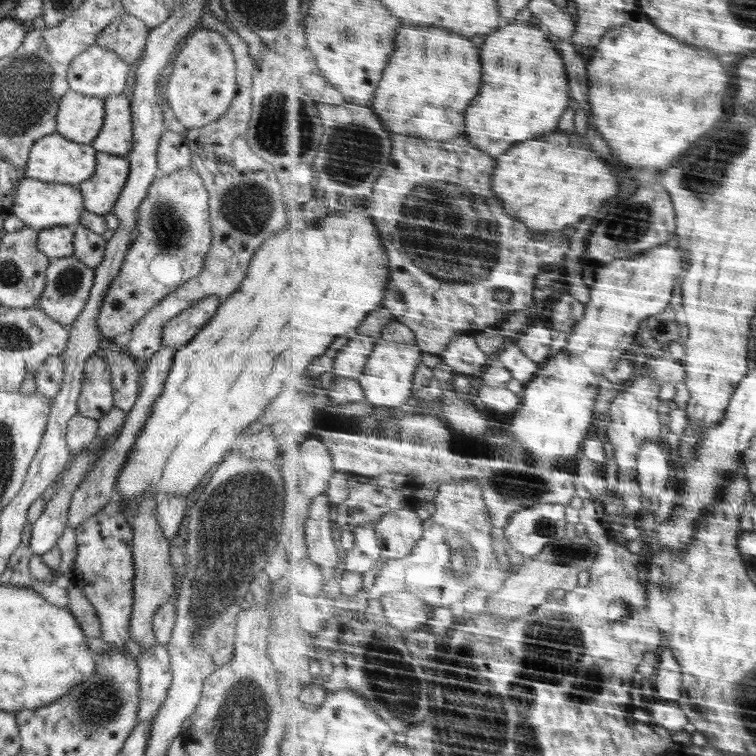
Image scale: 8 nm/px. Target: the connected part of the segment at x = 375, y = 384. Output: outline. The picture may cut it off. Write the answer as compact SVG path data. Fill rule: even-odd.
M380 337L375 351L365 368L365 373L358 379L365 388L366 398L375 407L404 406L413 400L415 392L415 376L423 363L424 350L418 345L389 343Z

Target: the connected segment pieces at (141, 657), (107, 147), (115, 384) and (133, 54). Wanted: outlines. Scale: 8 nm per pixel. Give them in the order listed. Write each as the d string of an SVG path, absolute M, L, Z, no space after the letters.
M165 645L154 646L152 650L138 654L136 662L139 669L138 723L151 724L171 687L169 653Z
M124 93L108 95L104 99L106 116L104 126L92 142L98 152L125 157L134 148L134 124L132 123L131 102Z
M97 349L97 352L106 361L110 371L114 407L127 413L141 393L139 362L128 354L116 351Z
M125 12L98 35L95 44L110 52L116 52L122 60L133 65L143 55L145 44L150 32L146 23Z

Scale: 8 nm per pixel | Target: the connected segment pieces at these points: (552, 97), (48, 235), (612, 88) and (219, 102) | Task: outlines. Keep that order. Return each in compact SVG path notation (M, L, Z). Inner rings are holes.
M518 20L498 29L489 35L485 45L481 48L482 64L486 64L486 88L482 88L482 96L470 108L469 127L466 128L466 137L484 152L494 156L506 154L518 142L526 140L540 140L542 136L550 135L559 130L558 124L564 112L570 108L570 80L566 72L566 62L560 52L550 42L548 34L531 21Z
M73 227L44 228L37 233L37 248L50 259L73 256L73 240Z
M648 18L614 28L602 39L602 42L597 46L597 50L592 54L591 58L585 60L587 72L590 72L590 104L592 104L592 112L594 112L592 118L590 118L590 124L596 126L602 132L602 136L610 144L614 156L620 162L628 164L628 166L640 166L642 168L642 166L650 164L650 166L658 166L658 168L670 168L670 164L674 164L676 160L680 160L698 140L702 140L708 132L712 132L718 126L718 122L724 118L724 114L726 114L724 104L726 104L726 96L728 94L724 94L724 92L730 92L730 88L732 88L732 78L730 78L732 74L722 66L720 58L714 56L714 54L710 54L710 52L706 52L706 50L698 50L698 48L688 46L686 42L680 42L678 38L674 38L674 36L662 32L658 26L654 26Z
M199 27L178 47L164 97L184 128L203 128L226 112L236 95L236 84L236 63L231 46L222 33Z

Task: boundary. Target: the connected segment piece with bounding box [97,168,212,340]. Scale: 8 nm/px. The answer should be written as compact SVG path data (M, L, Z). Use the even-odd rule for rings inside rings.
M182 168L158 178L147 191L137 210L138 236L134 236L120 272L107 288L99 308L97 325L99 333L107 340L132 330L167 294L198 276L211 248L209 194L193 169Z

